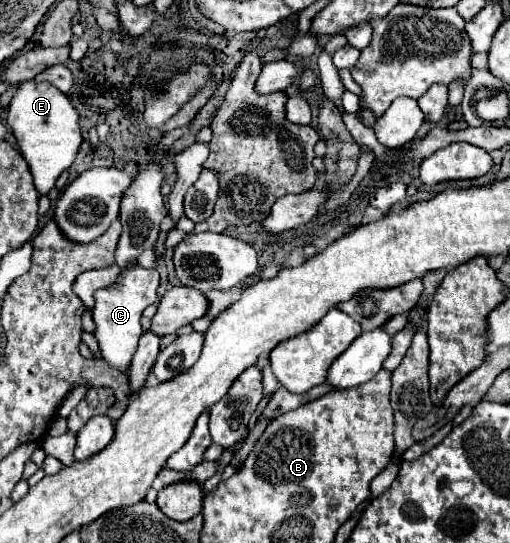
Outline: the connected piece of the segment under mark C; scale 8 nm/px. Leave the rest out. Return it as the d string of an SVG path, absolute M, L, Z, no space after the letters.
M133 267L127 271L121 271L117 281L111 287L99 289L95 293L95 309L93 309L93 319L97 325L95 337L101 347L103 359L115 367L115 369L129 369L131 357L137 351L137 341L143 335L141 329L141 313L147 305L157 303L157 287L159 287L159 273L155 269L143 269L143 267Z

